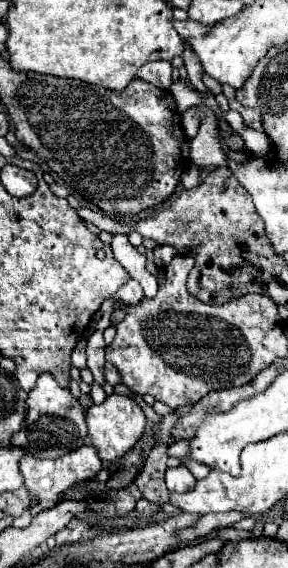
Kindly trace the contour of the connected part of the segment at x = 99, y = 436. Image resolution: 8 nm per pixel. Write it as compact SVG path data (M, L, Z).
M111 395L105 399L105 403L91 405L87 409L87 429L89 433L85 443L93 445L99 451L99 457L103 461L115 461L115 459L121 459L121 455L125 455L129 449L133 449L137 441L143 437L145 415L131 397Z

